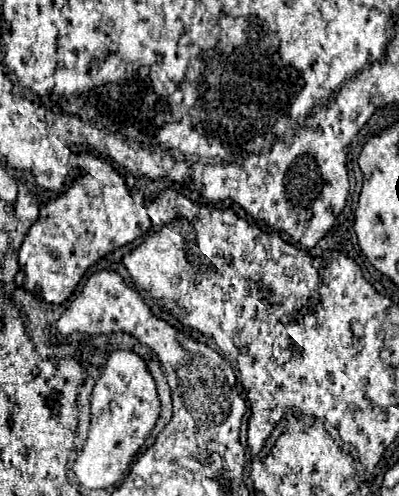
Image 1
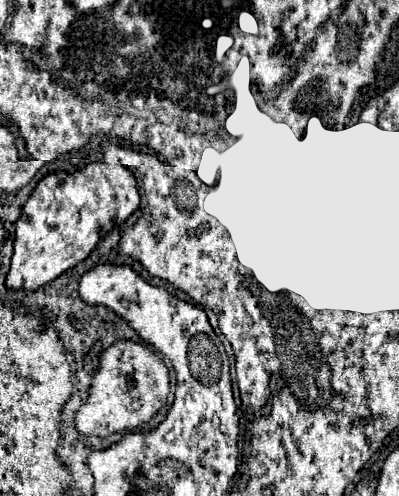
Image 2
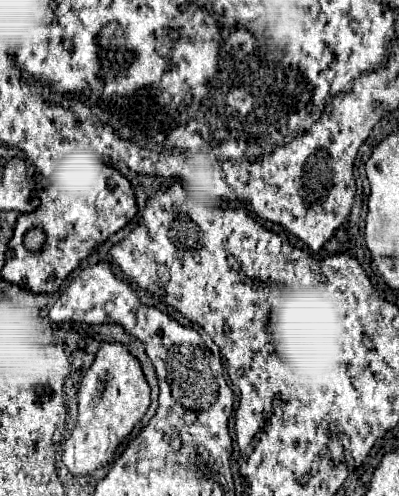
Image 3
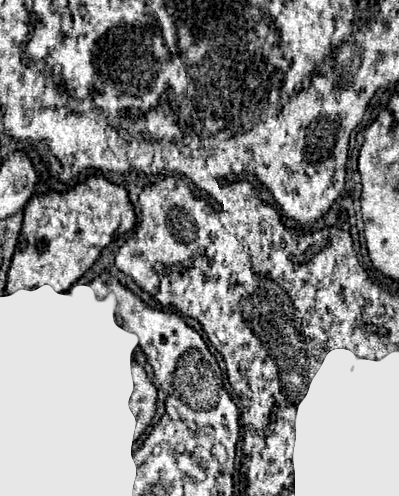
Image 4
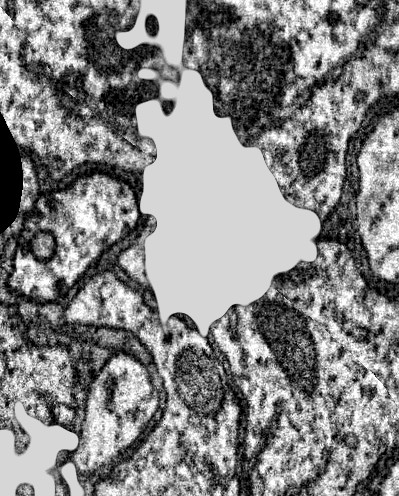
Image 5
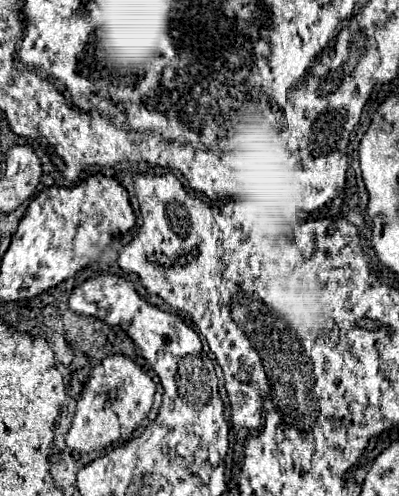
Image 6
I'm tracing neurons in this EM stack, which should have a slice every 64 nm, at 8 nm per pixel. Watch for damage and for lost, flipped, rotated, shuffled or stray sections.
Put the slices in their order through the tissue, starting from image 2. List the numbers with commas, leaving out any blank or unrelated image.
2, 6, 4, 5, 3, 1

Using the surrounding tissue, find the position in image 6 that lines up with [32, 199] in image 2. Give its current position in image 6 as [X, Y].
[28, 211]

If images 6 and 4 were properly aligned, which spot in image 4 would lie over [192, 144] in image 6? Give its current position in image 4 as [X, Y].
[195, 143]

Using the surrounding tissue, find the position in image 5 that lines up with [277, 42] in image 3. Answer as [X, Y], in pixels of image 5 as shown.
[269, 34]

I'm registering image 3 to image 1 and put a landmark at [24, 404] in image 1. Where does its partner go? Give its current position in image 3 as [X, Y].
[13, 396]

